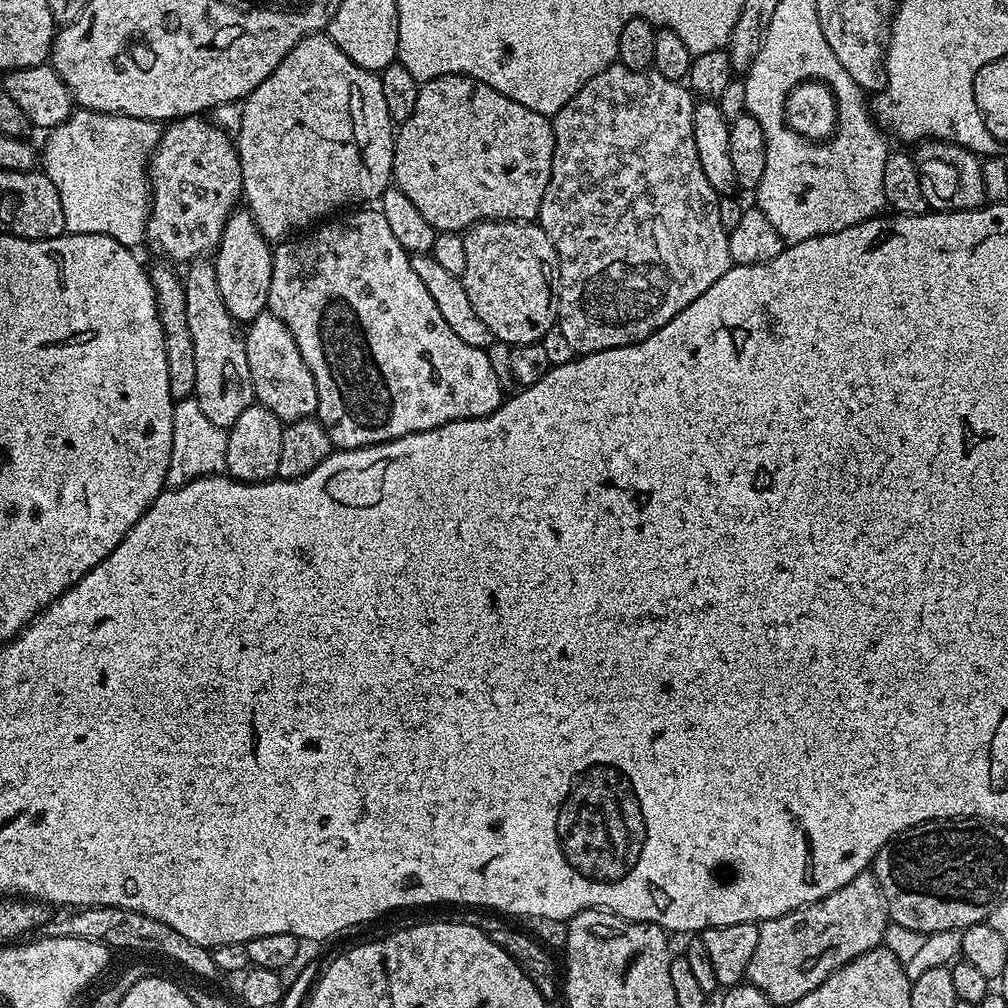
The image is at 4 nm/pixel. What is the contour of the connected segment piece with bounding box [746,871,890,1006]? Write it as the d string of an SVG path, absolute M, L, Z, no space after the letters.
M871 871L860 872L846 886L842 886L842 890L834 890L834 894L807 904L805 908L763 921L758 934L758 947L750 957L747 983L758 986L758 990L762 990L766 998L770 998L773 1006L790 1006L798 1002L798 998L810 994L810 990L818 987L831 972L837 972L844 964L866 954L870 949L881 947L883 940L880 939L887 928L890 928L890 917L884 906L884 899L880 896L876 877Z

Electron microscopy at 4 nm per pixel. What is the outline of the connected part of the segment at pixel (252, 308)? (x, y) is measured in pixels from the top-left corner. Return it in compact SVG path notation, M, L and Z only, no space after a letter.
M250 211L233 212L222 232L220 245L216 247L214 263L222 302L226 302L226 310L230 310L232 317L241 326L251 324L268 307L273 251L273 245L264 237Z

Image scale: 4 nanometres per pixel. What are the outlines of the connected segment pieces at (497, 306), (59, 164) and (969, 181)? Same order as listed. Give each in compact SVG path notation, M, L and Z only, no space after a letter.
M483 220L467 229L463 238L466 242L466 270L462 279L478 318L490 326L493 337L499 343L509 346L539 344L550 329L557 327L560 314L560 259L546 230L542 230L536 222Z
M78 108L45 135L40 162L58 190L69 235L102 234L131 248L143 243L151 208L147 165L161 131L157 121Z
M926 140L915 145L914 159L922 194L933 212L965 212L983 208L988 195L982 186L982 160L979 155L946 140Z

